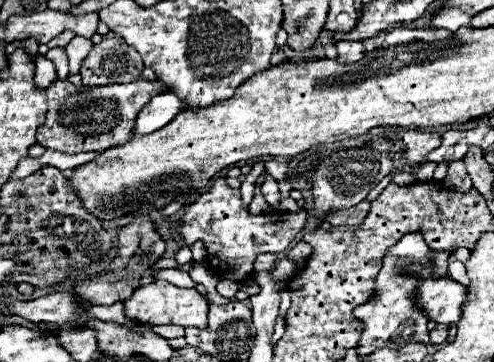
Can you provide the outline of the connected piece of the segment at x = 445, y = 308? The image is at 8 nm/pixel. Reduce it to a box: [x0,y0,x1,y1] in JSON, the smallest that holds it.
[419,278,467,324]

